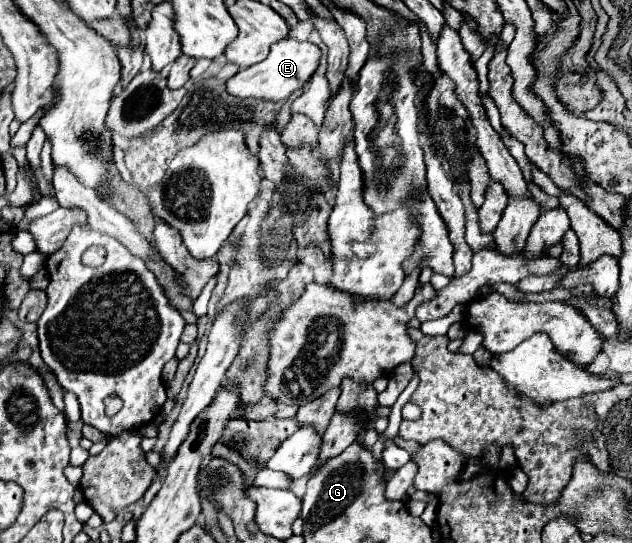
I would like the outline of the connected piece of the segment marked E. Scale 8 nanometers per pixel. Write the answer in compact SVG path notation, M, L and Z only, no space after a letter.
M295 38L279 40L277 44L271 46L271 52L263 62L253 64L247 70L239 70L233 78L229 78L227 92L239 98L261 98L271 102L287 100L291 92L303 88L311 80L311 76L319 68L319 58L321 58L321 50L313 42L299 42Z

